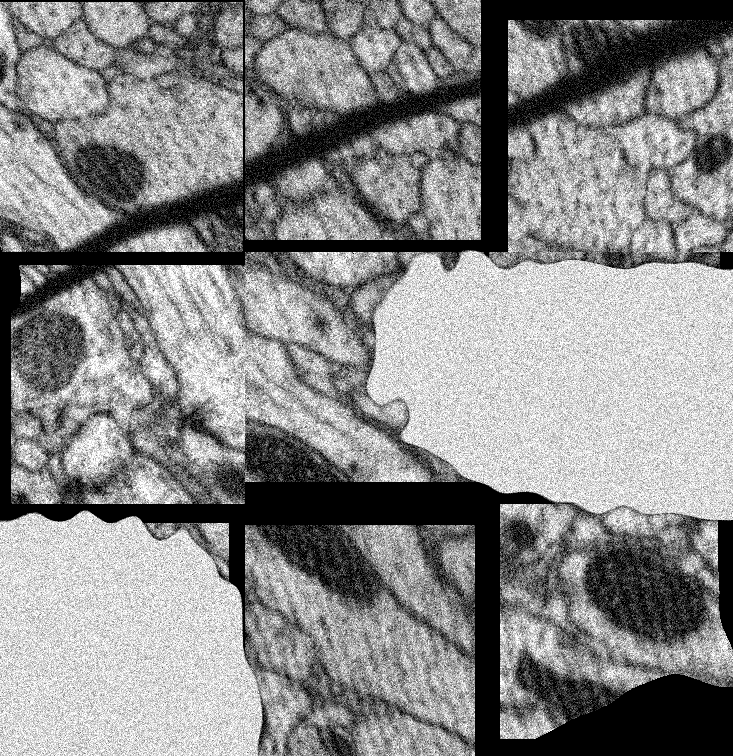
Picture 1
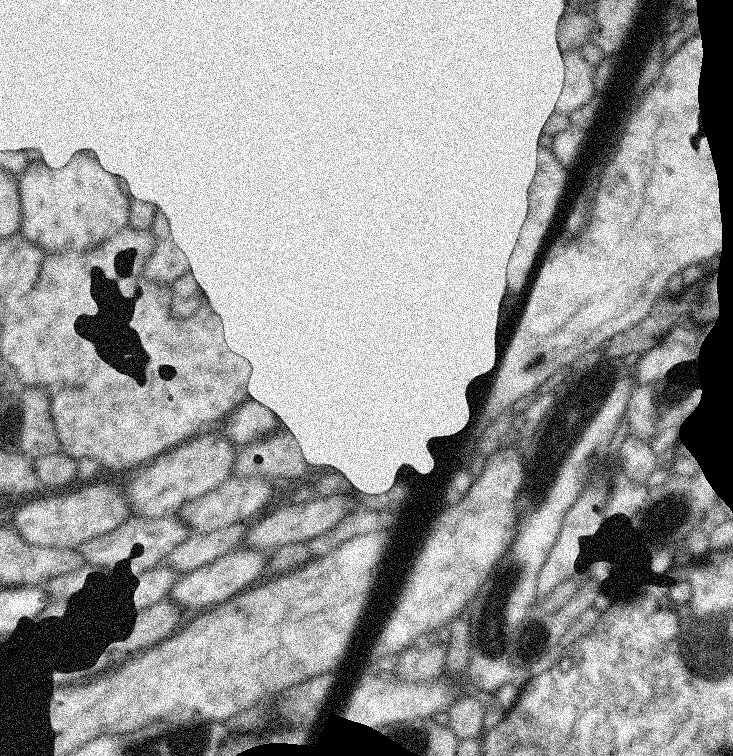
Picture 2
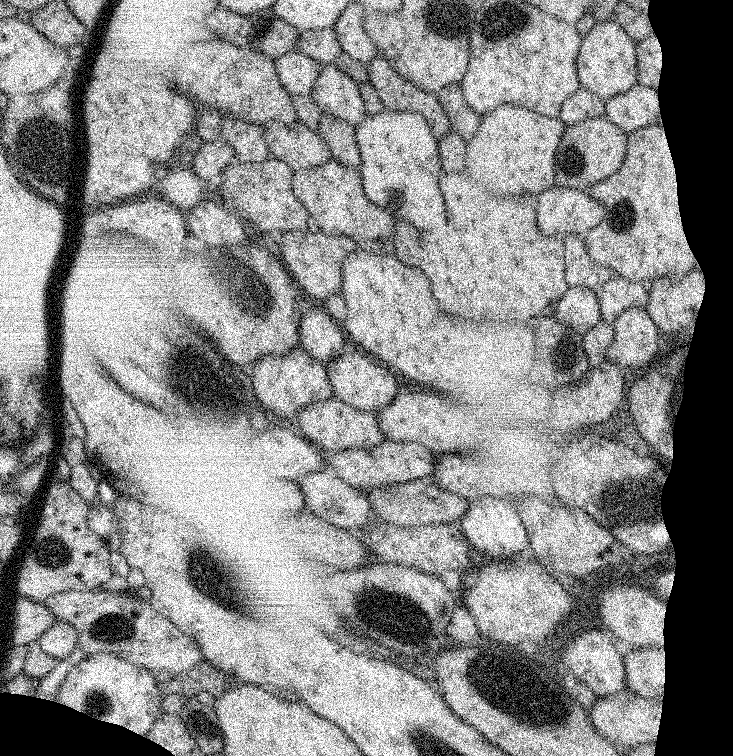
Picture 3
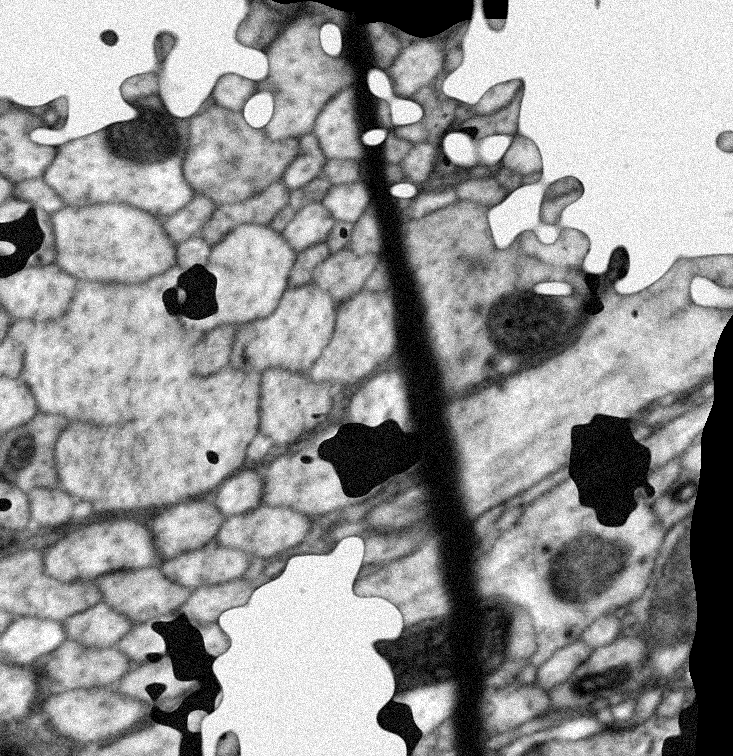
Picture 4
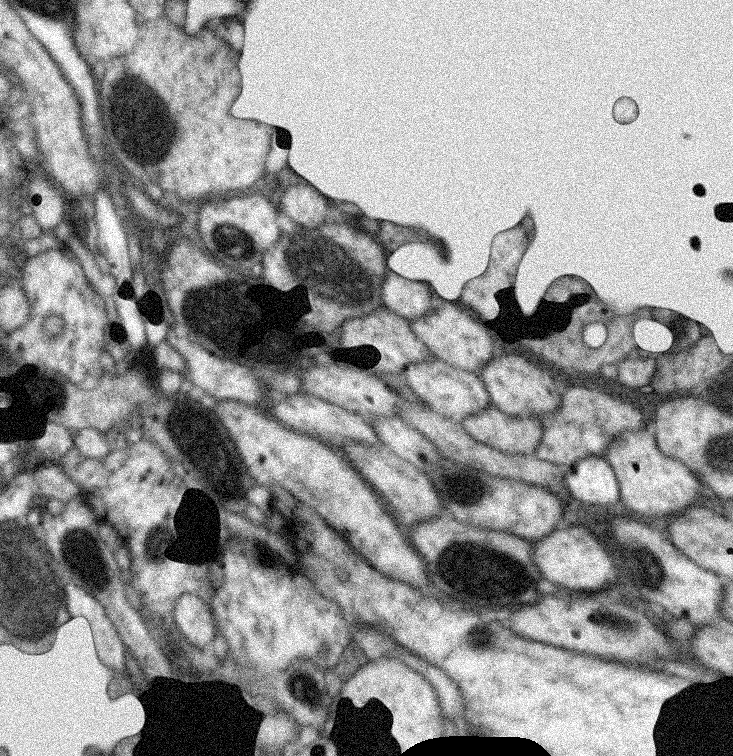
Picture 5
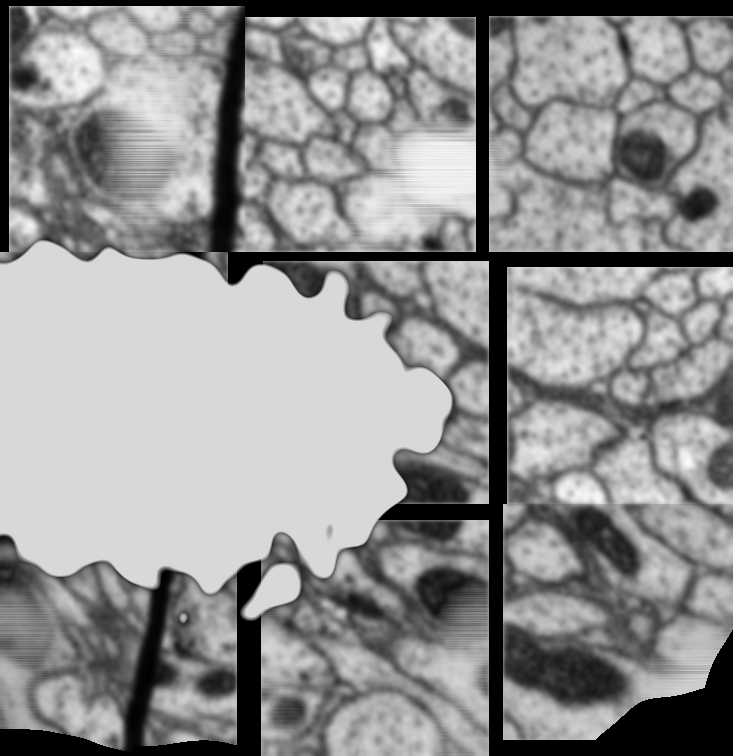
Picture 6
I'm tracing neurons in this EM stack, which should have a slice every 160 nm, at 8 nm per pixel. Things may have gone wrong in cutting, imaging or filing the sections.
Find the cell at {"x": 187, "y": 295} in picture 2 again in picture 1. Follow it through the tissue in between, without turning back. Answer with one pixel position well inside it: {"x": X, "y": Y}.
{"x": 473, "y": 139}

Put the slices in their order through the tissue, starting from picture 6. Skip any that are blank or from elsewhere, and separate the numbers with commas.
6, 5, 3, 1, 4, 2

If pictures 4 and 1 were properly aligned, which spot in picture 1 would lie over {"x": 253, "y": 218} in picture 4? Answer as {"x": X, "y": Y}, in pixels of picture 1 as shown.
{"x": 476, "y": 70}

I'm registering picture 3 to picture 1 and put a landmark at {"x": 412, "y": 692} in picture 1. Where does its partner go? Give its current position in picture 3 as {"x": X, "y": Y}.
{"x": 305, "y": 686}

